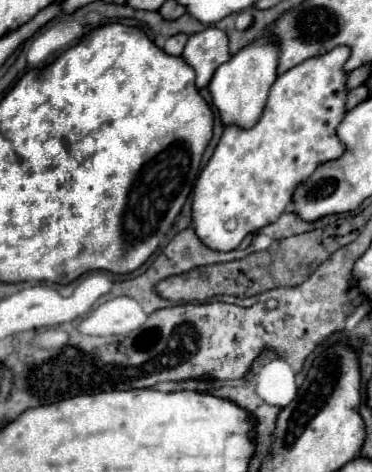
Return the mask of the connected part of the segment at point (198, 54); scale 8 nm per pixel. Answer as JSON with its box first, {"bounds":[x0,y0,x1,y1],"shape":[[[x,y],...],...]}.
{"bounds":[183,28,231,88],"shape":[[[207,28],[203,32],[197,32],[193,36],[189,36],[187,40],[187,46],[183,50],[183,60],[195,70],[197,74],[197,80],[195,80],[195,86],[197,88],[205,88],[211,80],[211,76],[215,74],[215,70],[223,64],[223,62],[229,62],[231,54],[229,54],[229,48],[227,48],[227,36],[223,30],[219,28]]]}

